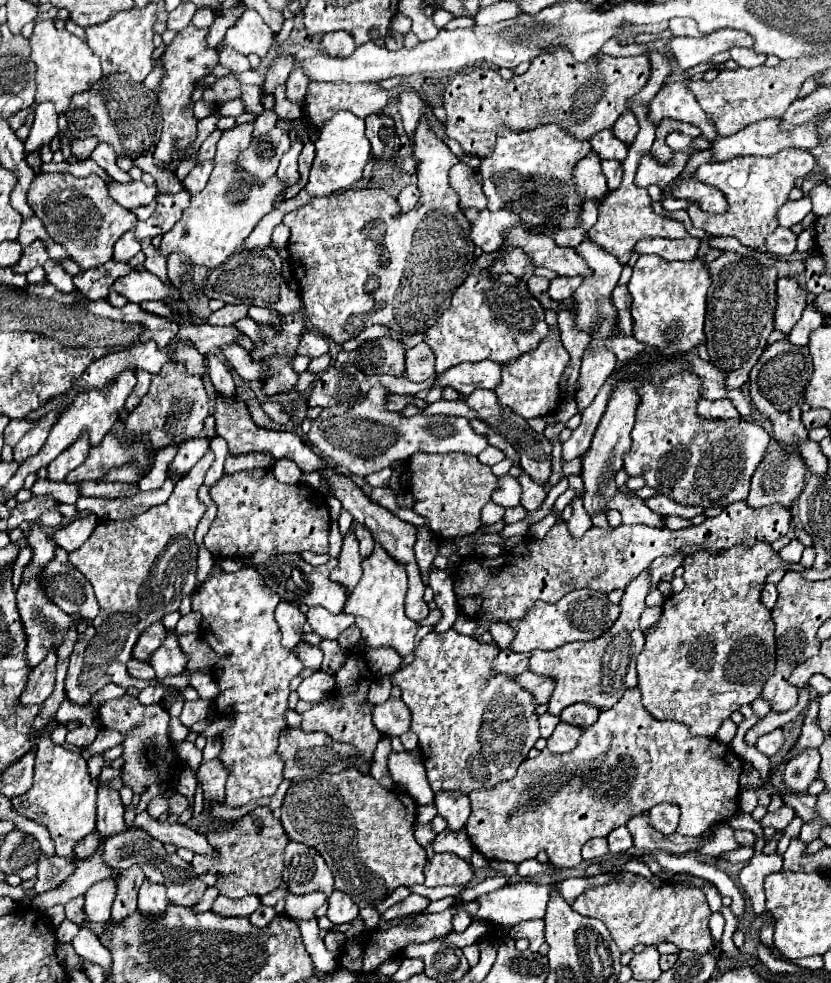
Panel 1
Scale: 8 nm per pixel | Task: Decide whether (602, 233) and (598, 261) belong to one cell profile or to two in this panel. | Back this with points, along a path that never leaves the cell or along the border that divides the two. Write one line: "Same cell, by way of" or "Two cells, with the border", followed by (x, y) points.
Two cells, with the border (586, 238), (592, 244), (612, 254), (612, 256), (616, 256), (620, 264), (623, 265)

